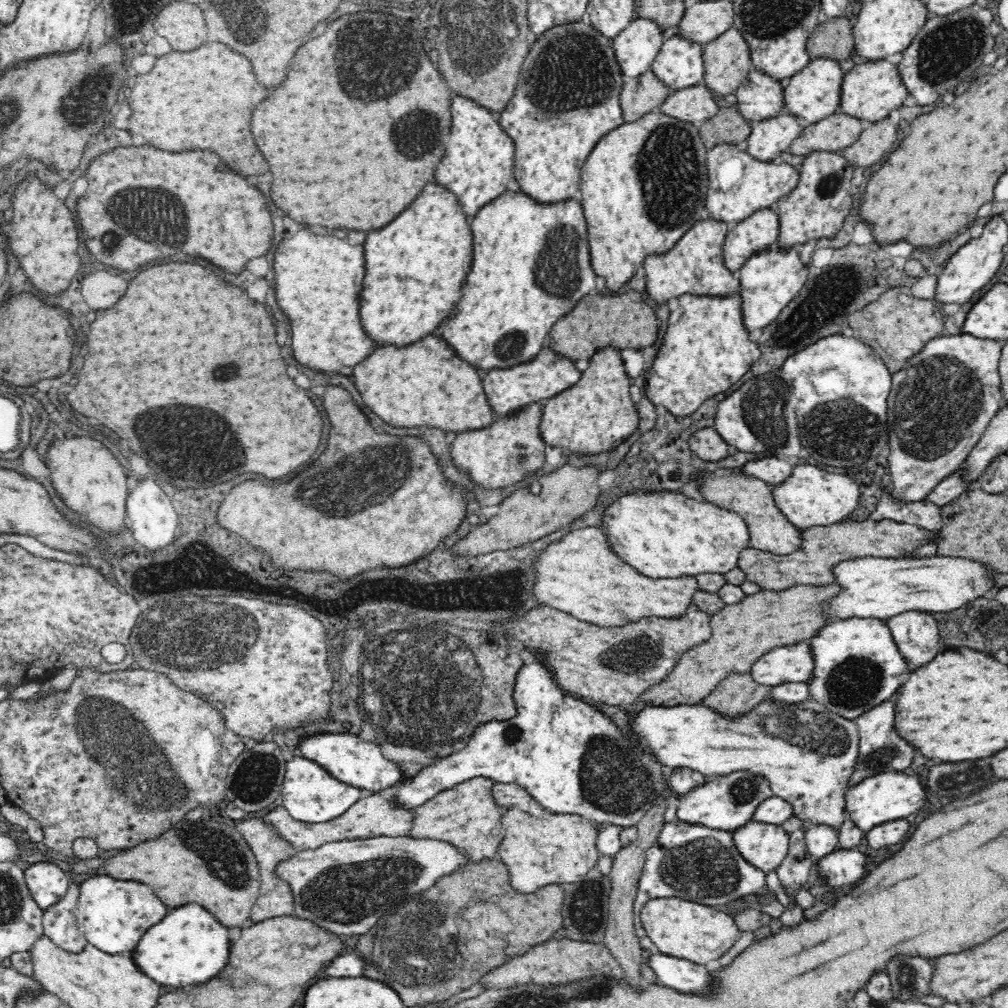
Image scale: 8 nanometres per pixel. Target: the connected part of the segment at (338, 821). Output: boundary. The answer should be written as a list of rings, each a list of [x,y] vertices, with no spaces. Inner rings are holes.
[[[366,793],[342,816],[326,822],[306,823],[293,819],[283,806],[274,807],[273,810],[266,812],[264,816],[258,819],[264,823],[264,826],[270,827],[276,833],[276,836],[284,840],[284,843],[288,843],[288,846],[296,850],[318,848],[320,844],[339,840],[374,836],[404,836],[410,825],[410,820],[412,820],[412,812],[396,809],[385,795]]]

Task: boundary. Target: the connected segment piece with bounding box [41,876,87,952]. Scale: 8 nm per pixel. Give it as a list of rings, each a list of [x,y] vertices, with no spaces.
[[[70,876],[70,880],[68,882],[68,888],[66,892],[64,893],[64,896],[60,900],[57,900],[56,904],[52,904],[50,908],[46,908],[46,910],[42,912],[42,922],[41,923],[42,923],[42,928],[43,928],[43,934],[48,936],[48,938],[50,938],[50,940],[53,940],[58,946],[61,946],[64,950],[69,950],[70,952],[80,952],[80,950],[84,948],[84,944],[86,944],[87,942],[87,940],[84,938],[84,935],[80,932],[80,929],[78,928],[77,920],[76,920],[75,913],[74,913],[77,910],[78,896],[79,896],[79,886],[76,883],[76,881],[71,881],[71,876]]]

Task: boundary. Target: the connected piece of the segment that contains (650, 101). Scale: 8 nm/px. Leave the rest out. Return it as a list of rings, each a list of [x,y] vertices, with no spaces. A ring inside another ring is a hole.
[[[651,67],[638,76],[626,77],[620,96],[623,117],[626,121],[640,118],[642,114],[660,107],[672,92]]]

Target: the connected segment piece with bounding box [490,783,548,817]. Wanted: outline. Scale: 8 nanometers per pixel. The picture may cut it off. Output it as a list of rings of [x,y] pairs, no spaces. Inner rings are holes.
[[[493,783],[490,788],[490,797],[492,797],[492,804],[498,808],[516,807],[522,812],[538,817],[548,814],[519,784]]]

